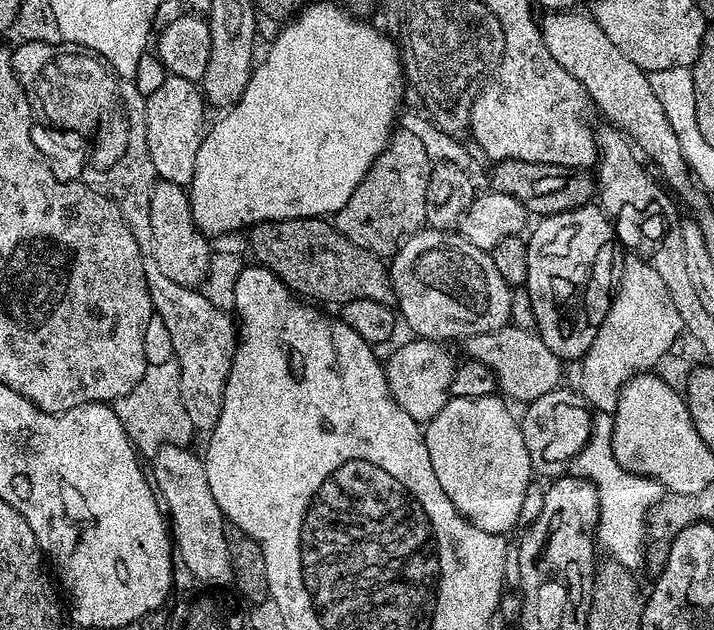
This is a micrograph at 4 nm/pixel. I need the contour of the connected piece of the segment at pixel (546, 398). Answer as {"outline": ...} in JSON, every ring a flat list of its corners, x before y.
{"outline":[[561,386,550,394,542,394,542,398,527,405,524,416,519,417,522,442,526,442,526,454,530,454,532,470,537,477,565,475,571,469,572,459,580,453,582,446,586,446,592,429,593,413,583,403,575,404,577,393,567,392,566,388]]}

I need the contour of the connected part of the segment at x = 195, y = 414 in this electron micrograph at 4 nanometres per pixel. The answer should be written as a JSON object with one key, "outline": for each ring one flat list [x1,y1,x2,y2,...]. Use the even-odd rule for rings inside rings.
{"outline":[[145,254,142,258,142,270,146,270,146,282,155,315,166,322,170,342,174,342,174,359,180,371,182,406,186,406,186,414,190,414,190,422,197,433,211,433,220,417,226,380,236,353,237,321,227,311,214,307,203,291,181,288,179,284,170,282,170,278,158,270,158,262,151,254]]}

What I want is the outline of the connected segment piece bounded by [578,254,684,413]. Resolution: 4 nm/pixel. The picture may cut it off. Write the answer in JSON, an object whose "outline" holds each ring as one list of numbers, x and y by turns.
{"outline":[[631,255,625,260,623,257,612,304,590,350,579,365,579,395,596,412,615,412,625,382,644,371,645,364,673,351,677,347,676,339,684,332,682,318,678,318,678,309,674,307,670,290,666,290,666,282,662,282,658,270,651,268,648,261,639,255]]}

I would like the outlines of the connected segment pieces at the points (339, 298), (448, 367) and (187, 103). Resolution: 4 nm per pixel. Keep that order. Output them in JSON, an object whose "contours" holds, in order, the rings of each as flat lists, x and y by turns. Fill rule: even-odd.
{"contours":[[[303,216,289,220,261,220,251,225,246,235,248,248,256,259,253,261,261,268,269,268,297,297,337,306,355,300,391,305,396,299,389,265,370,250,354,246,354,242,347,240,335,223,327,219]],[[408,338,405,344,400,344,384,364,384,373,388,383,388,393,410,414,410,418,427,422,446,406,450,399,450,382,454,378,458,367,458,360,452,357,447,343,438,340,425,340,423,338]],[[171,74,166,76,162,86,154,94,146,97,144,106,144,113,146,114,146,142,150,146,150,162,154,162,154,170,159,179,185,186,191,185,194,162,198,158,198,150,202,146,206,131,204,108,206,109,206,101,197,81,178,78]]]}

